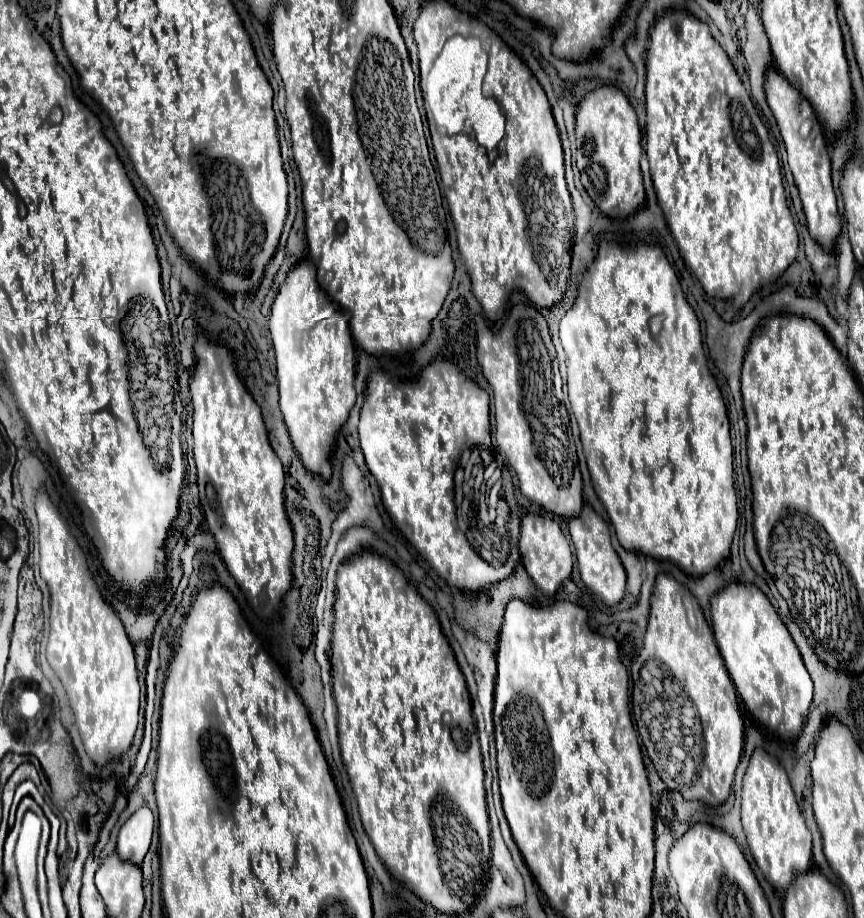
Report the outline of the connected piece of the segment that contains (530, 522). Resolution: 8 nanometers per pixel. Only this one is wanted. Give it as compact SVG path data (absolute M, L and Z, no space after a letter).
M526 514L522 518L522 532L520 532L520 556L522 556L522 564L528 572L528 576L532 578L532 582L536 584L536 588L546 594L552 596L564 580L570 578L572 574L572 552L570 552L570 544L564 538L558 522L554 522L548 516L536 516L536 514Z

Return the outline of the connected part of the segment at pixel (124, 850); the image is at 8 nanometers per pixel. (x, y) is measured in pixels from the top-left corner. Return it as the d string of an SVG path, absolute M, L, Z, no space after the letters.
M144 806L144 808L136 810L122 824L122 828L118 832L118 844L116 844L118 856L126 862L140 866L148 852L152 830L154 830L154 816L152 816L150 808Z

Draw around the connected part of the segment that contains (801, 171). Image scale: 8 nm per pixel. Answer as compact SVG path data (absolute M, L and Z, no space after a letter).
M768 70L764 88L766 88L766 100L778 122L782 140L786 144L788 166L800 190L800 200L806 214L808 232L826 252L832 252L842 228L842 216L838 214L838 206L836 206L836 194L834 194L832 178L830 178L830 156L828 156L828 146L820 128L820 122L814 116L810 104L800 96L800 92L796 92L788 84L788 80L784 80L784 76L778 74L776 70Z

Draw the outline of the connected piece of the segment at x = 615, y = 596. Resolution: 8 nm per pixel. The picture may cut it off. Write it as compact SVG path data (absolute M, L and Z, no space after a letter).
M584 504L580 516L576 516L576 518L570 520L568 530L570 530L572 544L576 548L576 560L578 560L580 578L586 584L586 588L590 588L596 596L600 596L600 600L604 604L608 604L608 606L618 604L624 598L626 572L624 572L624 566L622 566L618 554L612 548L608 524L592 510L590 504Z

